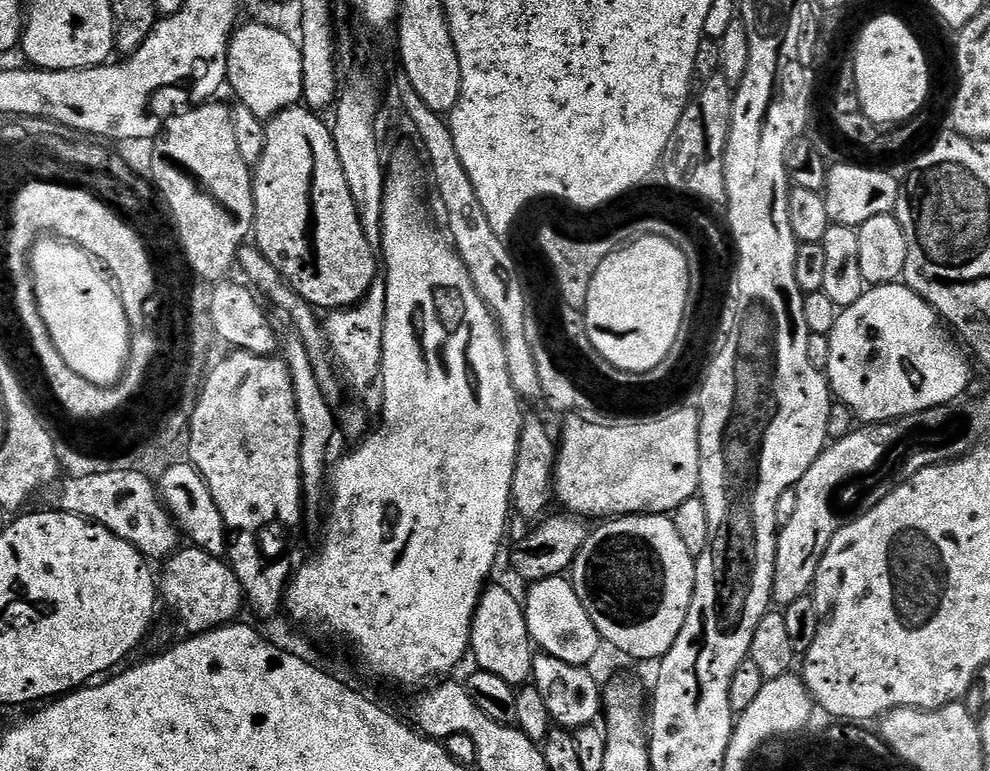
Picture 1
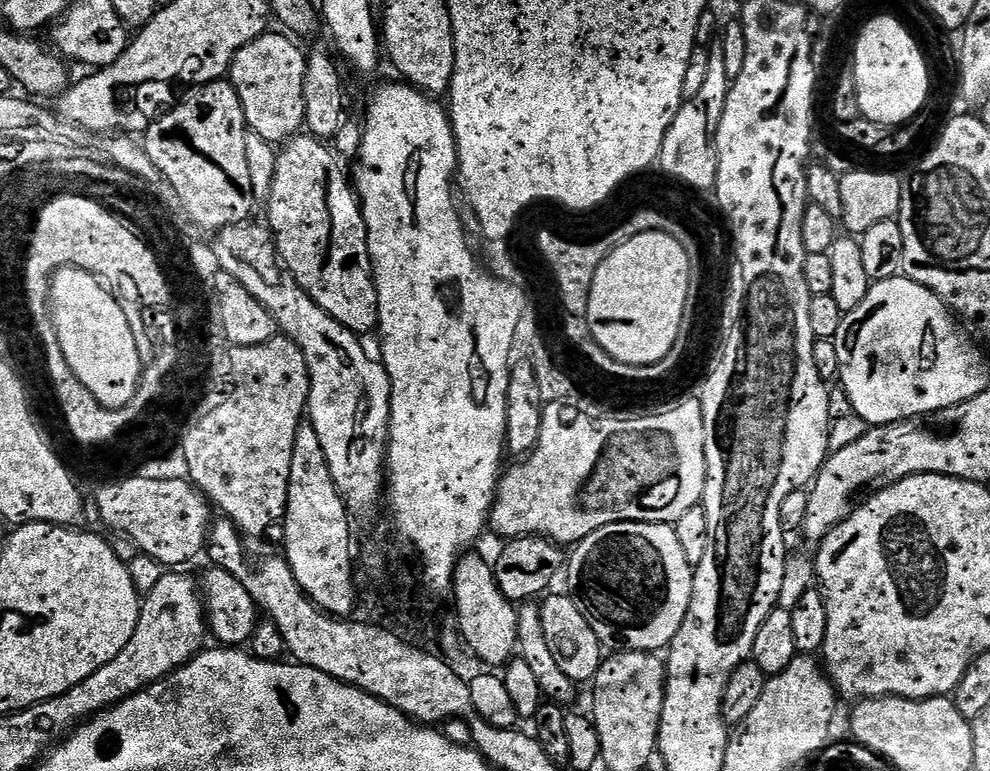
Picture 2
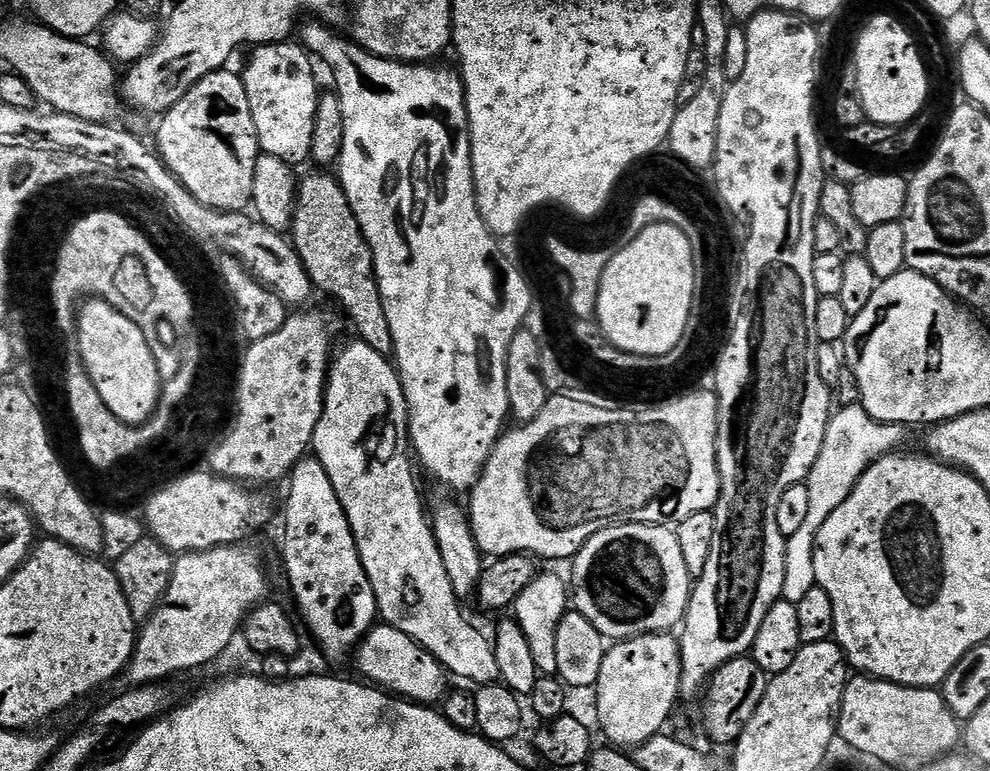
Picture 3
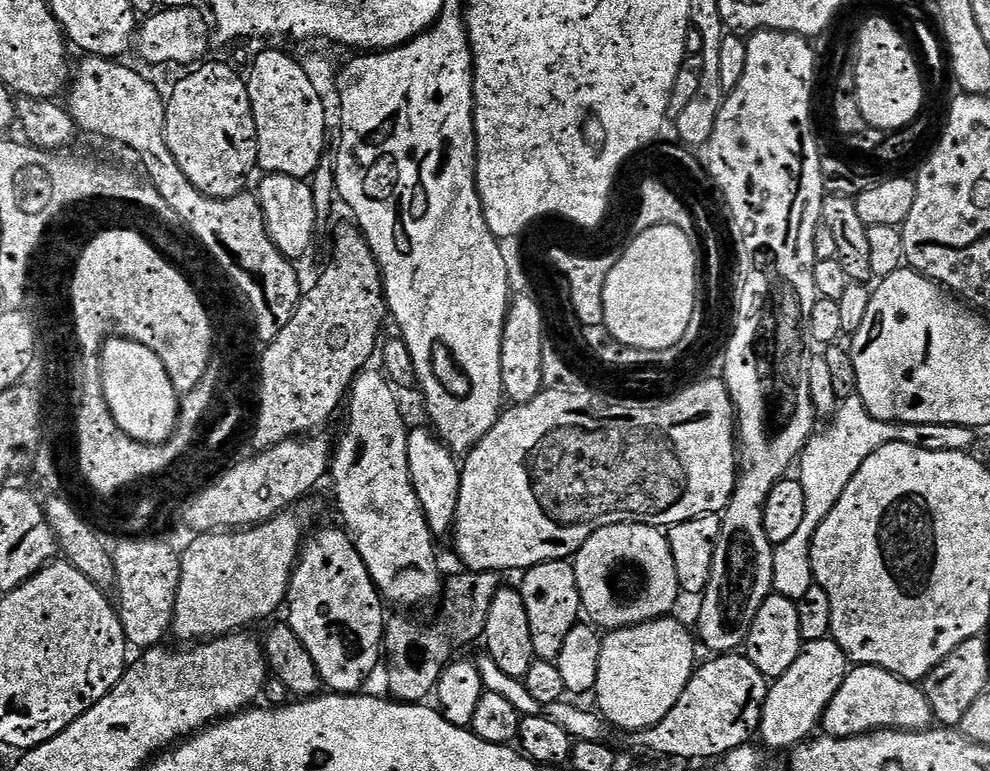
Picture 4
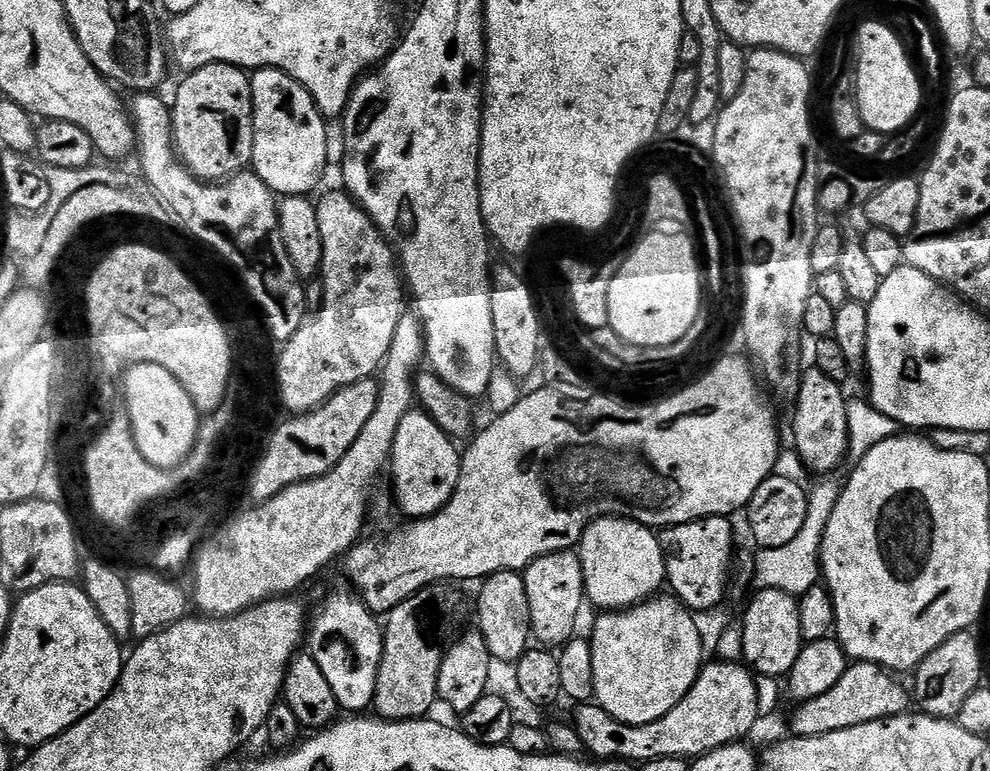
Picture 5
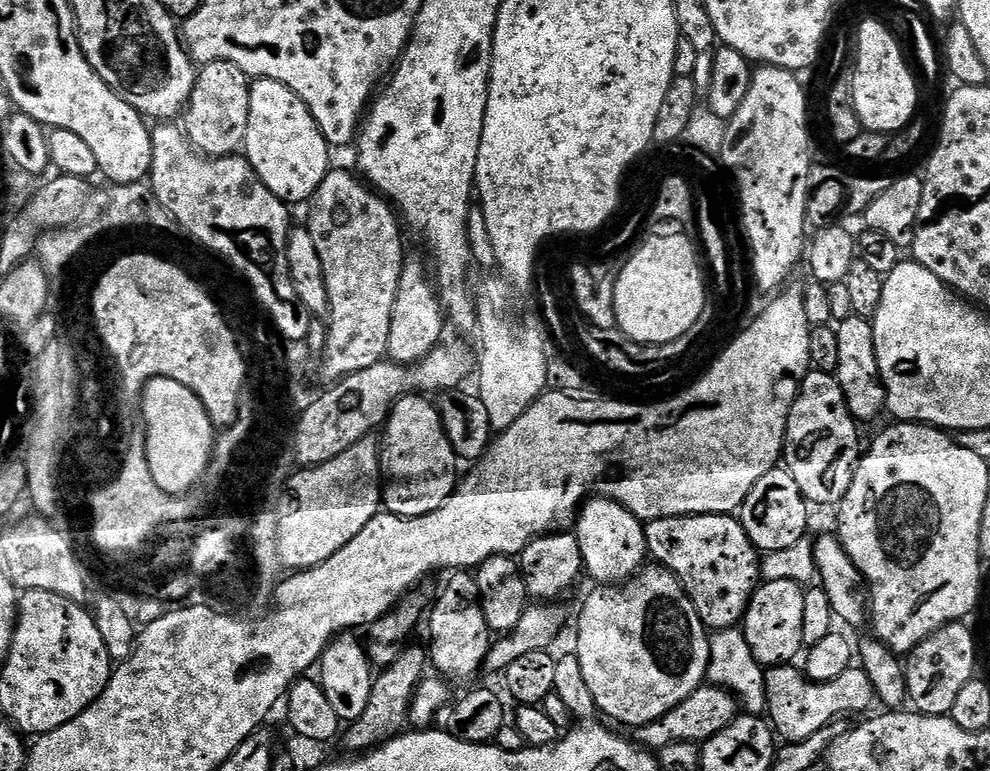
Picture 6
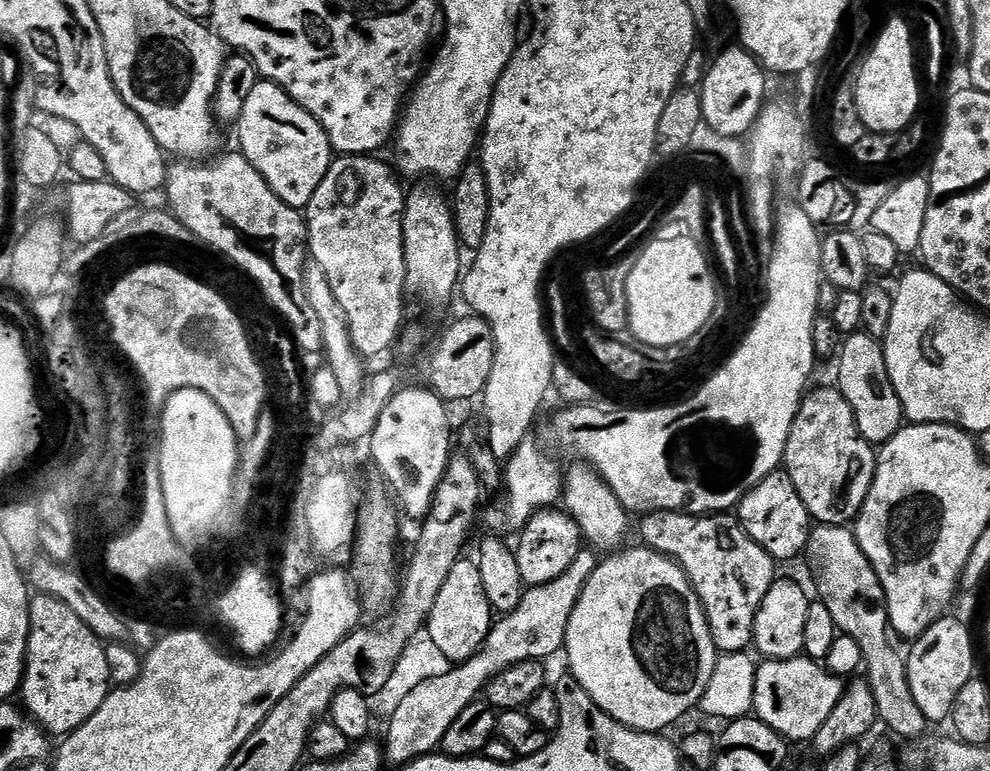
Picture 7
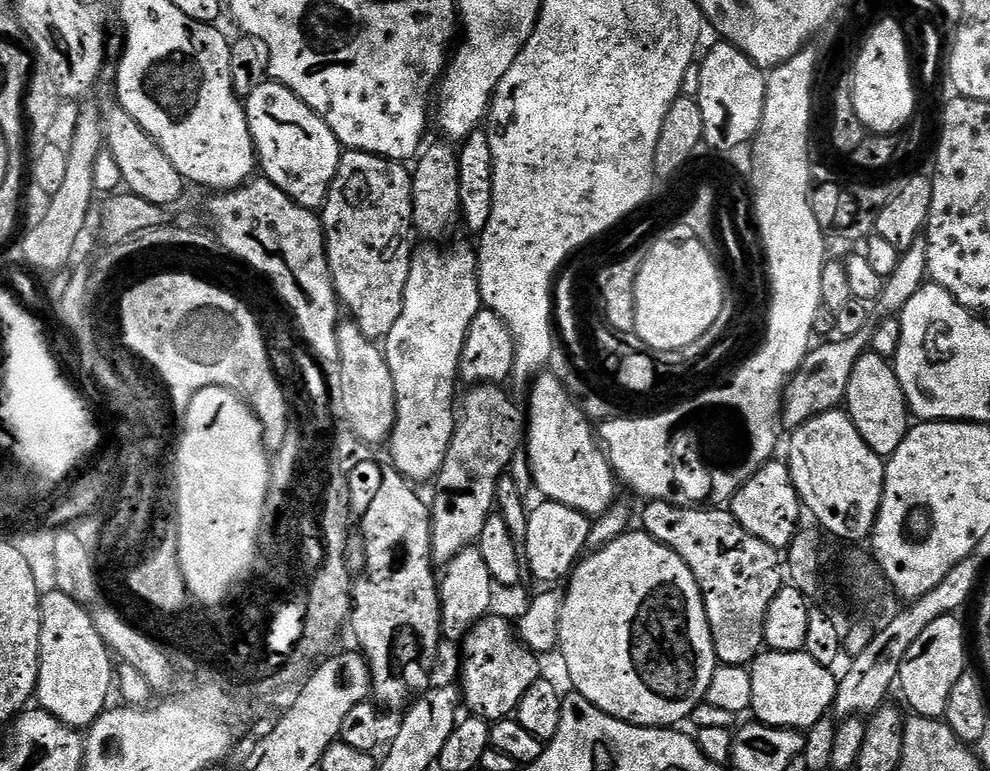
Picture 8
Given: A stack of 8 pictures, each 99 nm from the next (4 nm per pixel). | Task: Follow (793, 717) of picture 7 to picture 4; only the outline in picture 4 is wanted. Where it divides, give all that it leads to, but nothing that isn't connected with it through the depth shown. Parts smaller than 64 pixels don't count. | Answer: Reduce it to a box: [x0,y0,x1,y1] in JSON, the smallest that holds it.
[822,665,933,736]

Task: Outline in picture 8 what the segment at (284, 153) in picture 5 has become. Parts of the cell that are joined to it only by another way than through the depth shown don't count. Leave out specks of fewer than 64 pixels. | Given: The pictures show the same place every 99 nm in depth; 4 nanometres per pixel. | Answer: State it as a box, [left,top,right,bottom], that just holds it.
[246,82,342,209]

